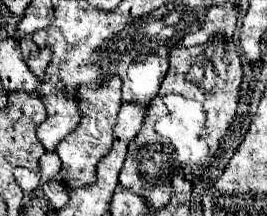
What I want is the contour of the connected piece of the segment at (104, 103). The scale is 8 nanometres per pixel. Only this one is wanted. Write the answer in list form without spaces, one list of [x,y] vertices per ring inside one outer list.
[[[111,78],[111,82],[103,86],[83,86],[79,90],[79,106],[83,110],[83,118],[79,126],[63,138],[63,142],[57,146],[57,154],[63,162],[59,170],[59,178],[67,188],[81,188],[89,186],[97,180],[97,162],[111,150],[113,142],[113,124],[117,120],[117,112],[121,108],[121,82],[119,78]]]

